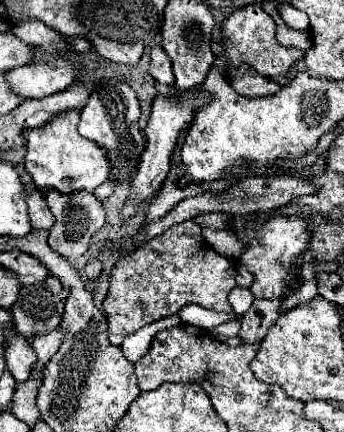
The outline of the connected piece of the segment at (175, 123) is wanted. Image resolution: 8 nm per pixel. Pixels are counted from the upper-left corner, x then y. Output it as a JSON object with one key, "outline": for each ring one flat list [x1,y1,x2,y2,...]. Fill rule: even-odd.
{"outline":[[190,90,184,94,174,94,174,96,156,96,154,98,152,114,150,114,150,120,144,130,146,132,146,150,140,160,140,170,138,170,136,178,132,180,130,196,120,210,120,216,124,220,130,220,132,216,136,216,140,206,148,198,152,198,160,190,162,182,166,180,166,176,170,172,170,156,178,144,178,136,186,128,186,124,190,124,190,120,192,120,192,106,196,106,196,102,192,102,192,98,196,98,196,90]]}

